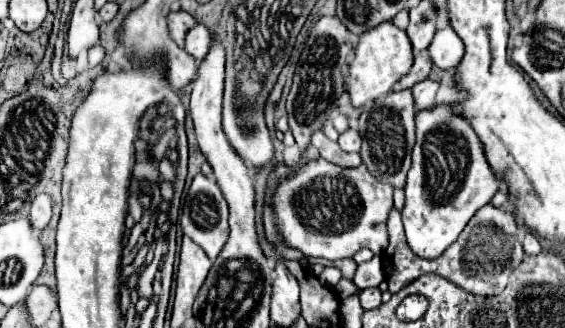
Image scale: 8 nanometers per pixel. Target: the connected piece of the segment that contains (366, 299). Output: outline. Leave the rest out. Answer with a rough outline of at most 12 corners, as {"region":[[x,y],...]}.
{"region":[[380,288],[362,290],[360,304],[364,310],[382,304]]}

